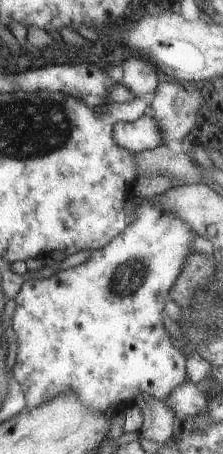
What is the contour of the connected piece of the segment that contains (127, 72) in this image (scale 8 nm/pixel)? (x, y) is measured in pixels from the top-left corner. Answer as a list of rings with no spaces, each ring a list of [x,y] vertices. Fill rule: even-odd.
[[[132,54],[125,59],[122,68],[121,84],[128,88],[132,94],[135,94],[136,97],[155,92],[160,78],[157,68],[149,60]]]

